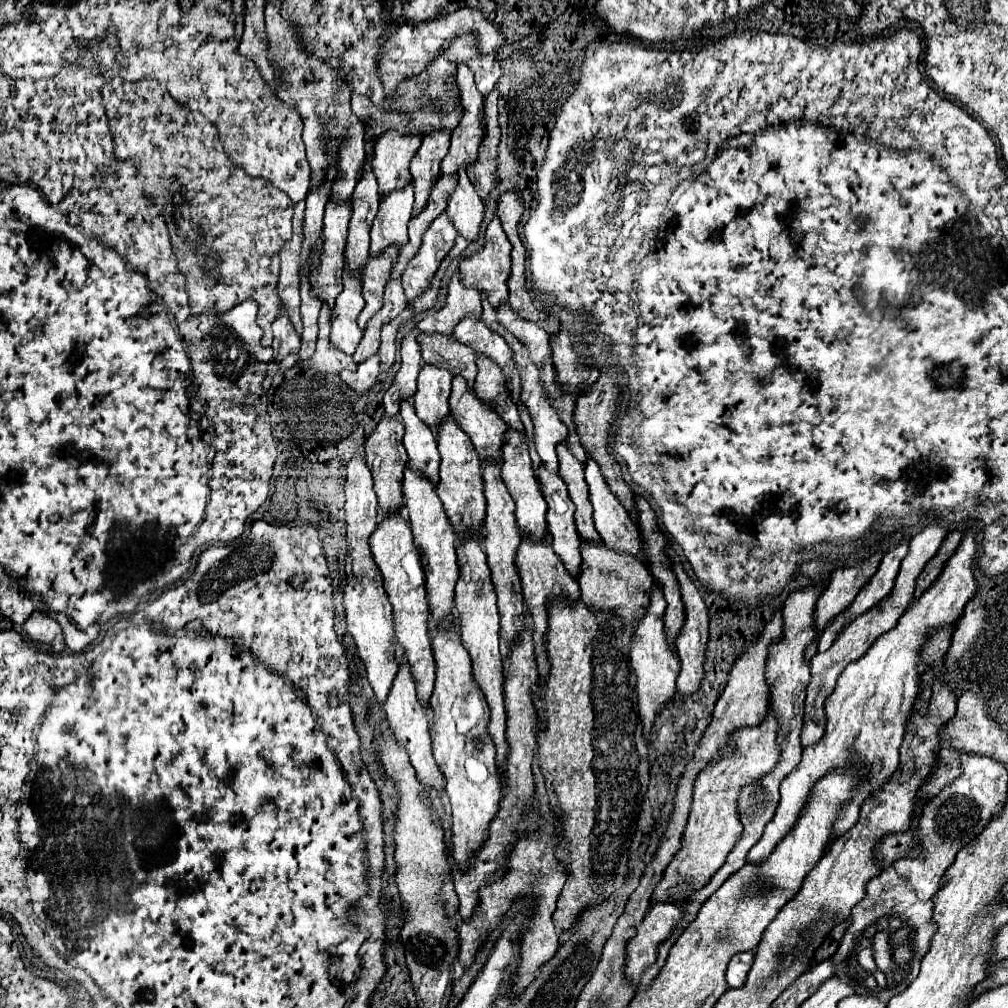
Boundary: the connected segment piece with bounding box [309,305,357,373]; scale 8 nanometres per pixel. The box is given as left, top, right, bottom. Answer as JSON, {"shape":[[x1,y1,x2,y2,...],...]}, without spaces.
{"shape":[[327,305,321,307,321,315,319,315,319,337,317,337,317,351,313,355,313,361,309,361,311,369,317,369,321,373,341,373,343,369,355,371,355,361,337,351,331,343,329,343,329,331,331,331,331,323,329,323,329,309]]}

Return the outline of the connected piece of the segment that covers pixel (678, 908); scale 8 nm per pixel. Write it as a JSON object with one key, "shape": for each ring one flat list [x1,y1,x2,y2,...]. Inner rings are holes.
{"shape":[[657,903,651,905,645,919,637,927,637,935,627,945,627,965,625,965,625,977,639,985,639,979,645,971,645,967,651,965,657,957,657,947,667,935,671,933,671,927,685,917,685,905,673,905,673,903]]}

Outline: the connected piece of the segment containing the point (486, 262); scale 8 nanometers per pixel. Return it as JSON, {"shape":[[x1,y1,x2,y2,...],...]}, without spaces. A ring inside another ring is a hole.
{"shape":[[497,217,489,223,485,239,487,239,485,249,475,253,473,257,461,259,459,271,461,271,461,279,463,279,465,287,471,287,471,289,477,289,479,293,485,293,489,299,489,305,493,309,499,309,503,303,507,303,507,297,509,297,507,279,511,275,511,243,509,243,507,235,503,233,503,227,501,227]]}

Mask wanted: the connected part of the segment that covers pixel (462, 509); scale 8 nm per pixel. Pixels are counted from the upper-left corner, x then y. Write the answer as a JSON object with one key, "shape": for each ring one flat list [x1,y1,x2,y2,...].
{"shape":[[447,415,445,423,437,429,437,445,439,445,439,453,441,453,441,481,437,485,437,495,445,507,445,513,457,533,457,537,461,541,469,539,469,537,477,537,477,539,485,539,483,533,483,521,485,521,485,509,487,503,483,499,483,477,481,477,481,461,475,453,475,449,471,447,471,441,467,439,467,435,459,429,459,425,455,423,455,419,451,419,451,415]]}

